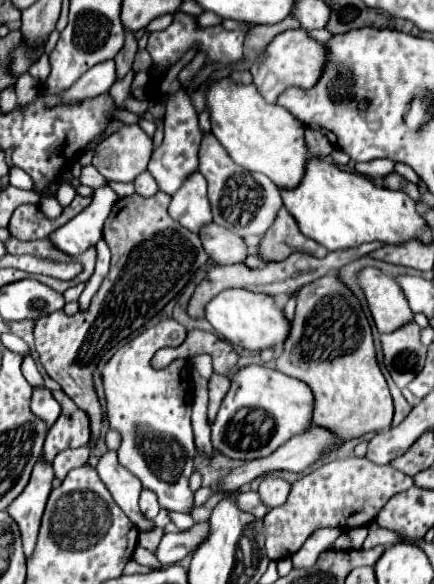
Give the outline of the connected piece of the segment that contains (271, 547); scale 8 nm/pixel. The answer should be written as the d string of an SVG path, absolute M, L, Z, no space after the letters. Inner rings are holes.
M349 457L327 463L295 481L285 505L275 507L265 515L267 557L275 561L291 557L303 547L307 537L325 527L339 531L367 527L395 493L401 493L409 487L415 487L413 477L395 471L391 465L377 467L365 457Z

